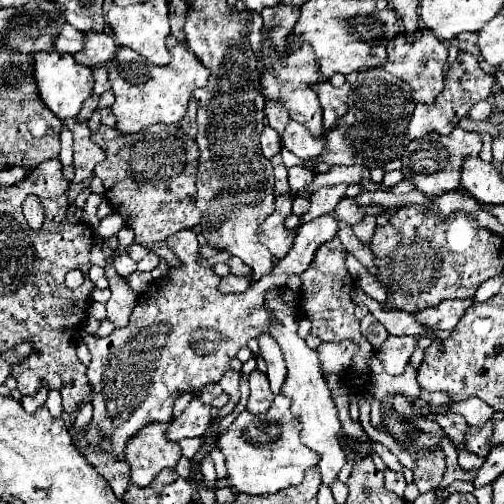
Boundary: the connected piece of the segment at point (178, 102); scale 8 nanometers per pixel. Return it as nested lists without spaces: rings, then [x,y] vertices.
[[[177,43],[171,47],[173,59],[165,67],[155,67],[147,59],[139,57],[139,53],[119,47],[117,55],[107,63],[109,71],[109,83],[111,91],[115,95],[115,103],[111,105],[111,111],[117,119],[115,129],[119,133],[137,133],[149,125],[155,123],[177,123],[187,113],[187,103],[195,87],[207,85],[207,69],[199,63],[195,55],[189,53],[189,49],[183,43]]]

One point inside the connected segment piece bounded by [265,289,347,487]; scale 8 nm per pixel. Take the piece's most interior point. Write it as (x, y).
(311, 404)

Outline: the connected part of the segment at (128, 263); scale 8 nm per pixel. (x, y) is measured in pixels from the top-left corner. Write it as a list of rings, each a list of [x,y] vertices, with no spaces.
[[[127,253],[117,255],[115,261],[113,261],[113,265],[115,265],[115,269],[117,269],[119,275],[131,275],[135,271],[135,261]]]

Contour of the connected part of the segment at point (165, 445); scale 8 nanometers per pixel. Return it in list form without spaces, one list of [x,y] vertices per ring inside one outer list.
[[[169,423],[147,425],[129,441],[125,461],[131,467],[131,481],[135,485],[151,485],[161,469],[173,469],[181,459],[179,445],[165,437],[167,427]]]

